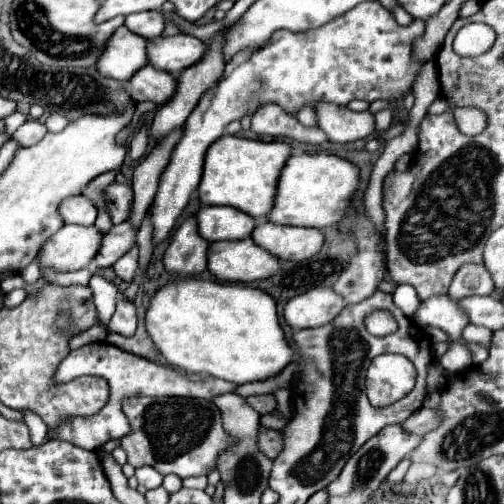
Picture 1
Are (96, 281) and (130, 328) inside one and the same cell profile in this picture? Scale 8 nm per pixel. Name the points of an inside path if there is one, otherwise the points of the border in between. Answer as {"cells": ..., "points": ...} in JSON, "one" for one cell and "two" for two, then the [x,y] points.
{"cells":"two","points":[[107,327],[107,325],[110,323],[110,320],[112,319],[112,316],[114,315],[117,301],[119,300],[119,297],[121,295]]}

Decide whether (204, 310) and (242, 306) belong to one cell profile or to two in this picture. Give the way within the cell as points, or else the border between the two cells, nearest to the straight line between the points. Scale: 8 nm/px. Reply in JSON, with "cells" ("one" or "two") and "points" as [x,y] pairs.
{"cells":"one","points":[[223,315]]}

